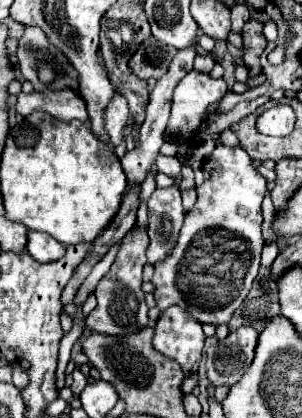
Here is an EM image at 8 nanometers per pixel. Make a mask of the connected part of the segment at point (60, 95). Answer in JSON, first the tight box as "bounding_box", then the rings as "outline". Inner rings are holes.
{"bounding_box":[16,88,88,122],"outline":[[[72,88],[44,90],[44,92],[34,90],[30,94],[20,92],[16,102],[16,112],[28,116],[34,110],[46,110],[48,114],[52,114],[56,120],[62,122],[70,122],[70,120],[88,122],[86,102]]]}

